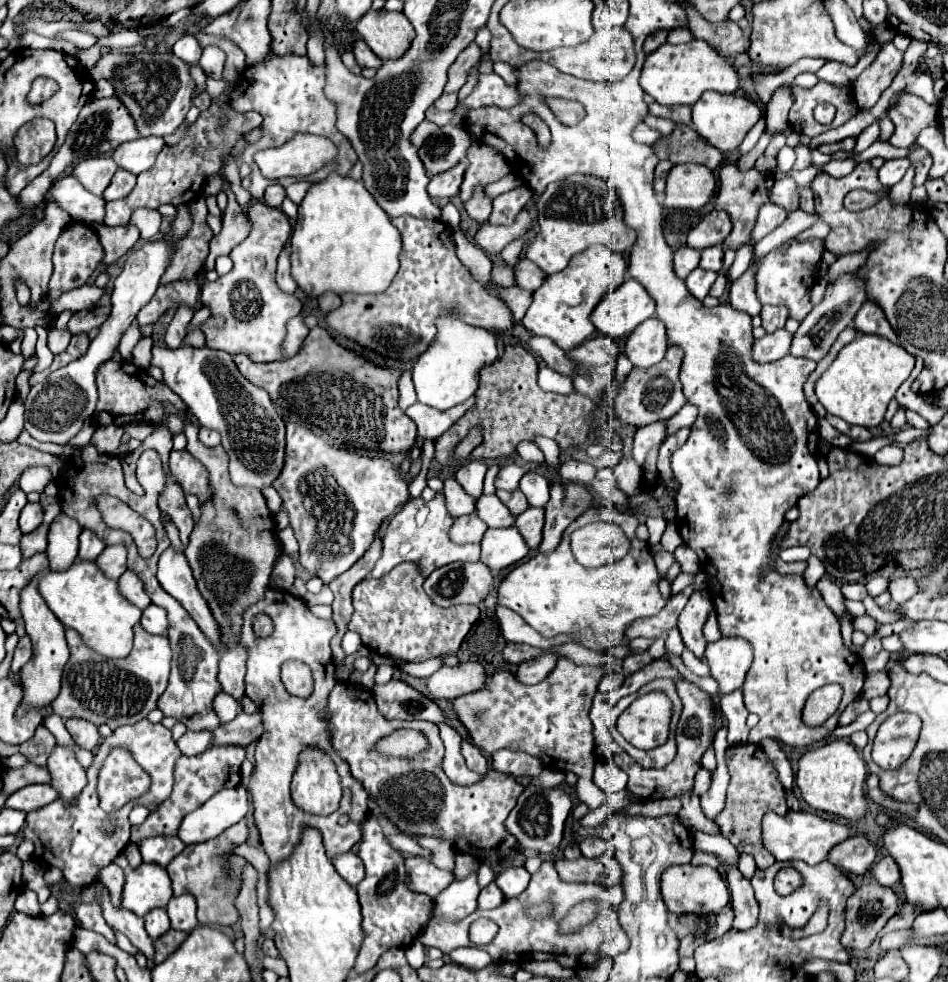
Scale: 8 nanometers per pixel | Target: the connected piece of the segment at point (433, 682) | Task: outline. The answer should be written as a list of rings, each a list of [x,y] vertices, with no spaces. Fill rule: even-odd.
[[[474,661],[458,663],[456,667],[440,667],[434,675],[428,677],[428,697],[452,701],[460,695],[484,689],[486,679],[486,669]]]

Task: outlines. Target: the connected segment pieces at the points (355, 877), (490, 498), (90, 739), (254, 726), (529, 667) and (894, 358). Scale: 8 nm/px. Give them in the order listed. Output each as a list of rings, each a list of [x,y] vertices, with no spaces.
[[[352,851],[340,853],[340,855],[332,857],[332,863],[334,863],[336,871],[342,875],[342,879],[348,881],[352,887],[356,887],[364,879],[364,865],[356,853],[352,853]]]
[[[484,495],[476,499],[476,511],[474,511],[488,527],[510,527],[514,523],[514,515],[502,505],[502,501],[496,495]]]
[[[70,719],[70,721],[66,721],[66,729],[70,731],[74,743],[80,745],[82,749],[88,749],[88,751],[94,751],[96,745],[102,741],[102,737],[98,733],[98,727],[92,725],[90,721]]]
[[[238,713],[234,721],[224,723],[212,731],[212,745],[246,747],[248,743],[256,741],[262,731],[264,729],[262,729],[262,721],[260,721],[260,713],[254,713],[254,715]]]
[[[542,655],[542,657],[536,657],[536,659],[530,659],[530,661],[524,661],[518,665],[518,671],[516,671],[516,679],[524,685],[534,685],[534,683],[540,683],[556,665],[558,661],[558,655]]]
[[[860,333],[852,343],[842,347],[836,361],[816,383],[818,401],[828,413],[844,419],[850,425],[876,427],[886,413],[896,389],[906,381],[914,369],[916,359],[898,343],[880,335]]]

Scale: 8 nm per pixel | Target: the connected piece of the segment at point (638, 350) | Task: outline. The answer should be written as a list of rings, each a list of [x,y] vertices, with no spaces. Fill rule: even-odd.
[[[656,317],[644,321],[636,333],[626,339],[626,357],[632,361],[634,367],[652,367],[662,361],[668,349],[668,337],[664,323]]]

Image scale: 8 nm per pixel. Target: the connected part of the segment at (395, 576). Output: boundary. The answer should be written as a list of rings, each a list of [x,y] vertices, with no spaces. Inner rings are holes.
[[[402,563],[380,579],[366,577],[354,587],[352,603],[354,615],[348,629],[362,637],[362,643],[384,657],[398,657],[402,661],[426,661],[456,653],[468,635],[470,627],[480,615],[476,605],[458,605],[440,609],[422,589],[424,577],[412,563]]]

